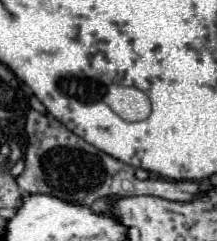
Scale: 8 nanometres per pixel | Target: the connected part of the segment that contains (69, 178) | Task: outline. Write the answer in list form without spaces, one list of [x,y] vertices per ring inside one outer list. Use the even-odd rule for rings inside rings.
[[[30,109],[26,115],[24,137],[24,171],[16,177],[16,183],[26,193],[44,193],[74,205],[92,205],[96,199],[128,195],[154,195],[168,201],[192,201],[200,193],[200,187],[194,181],[164,181],[152,177],[146,181],[136,179],[134,167],[102,153],[82,137],[70,133],[54,117],[34,109]]]

